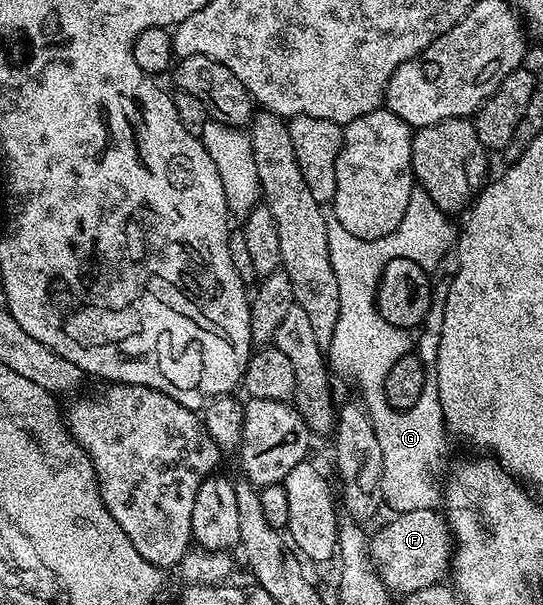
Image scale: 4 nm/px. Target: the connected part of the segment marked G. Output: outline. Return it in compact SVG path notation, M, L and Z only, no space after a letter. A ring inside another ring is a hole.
M416 186L411 189L405 218L401 218L397 230L376 240L362 240L349 234L349 230L345 230L345 226L334 218L327 221L329 262L333 262L333 274L337 274L339 317L337 330L333 330L333 342L325 354L330 371L336 377L352 380L363 395L360 396L361 402L367 407L373 422L373 434L377 434L377 442L381 445L383 502L395 514L440 507L441 492L437 484L435 488L435 471L443 464L445 425L442 412L432 415L428 409L414 407L399 411L386 400L383 393L386 375L402 355L412 351L413 336L408 329L393 326L381 318L379 307L375 304L375 292L379 289L379 279L385 266L393 262L393 258L409 258L428 270L434 269L434 264L450 248L452 251L457 240L456 225L454 228L447 220L450 219L440 210L437 202L429 198L425 189Z

